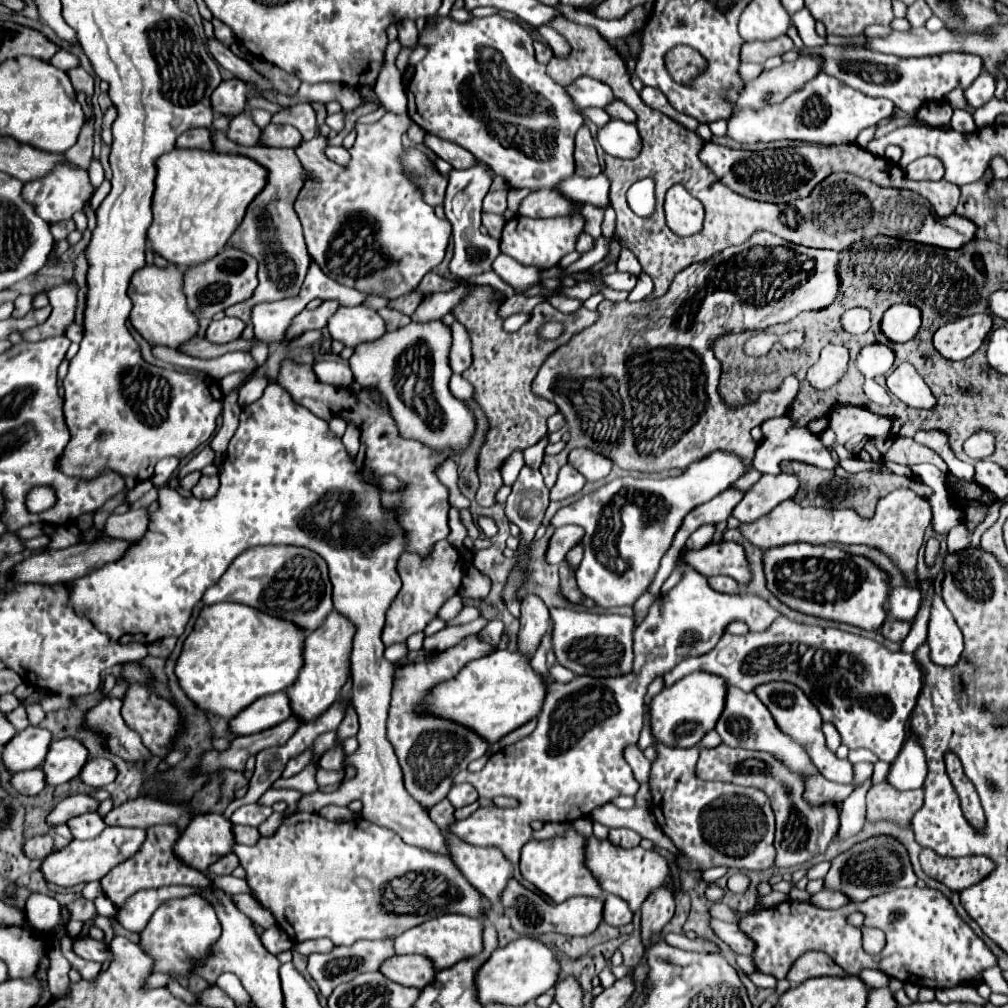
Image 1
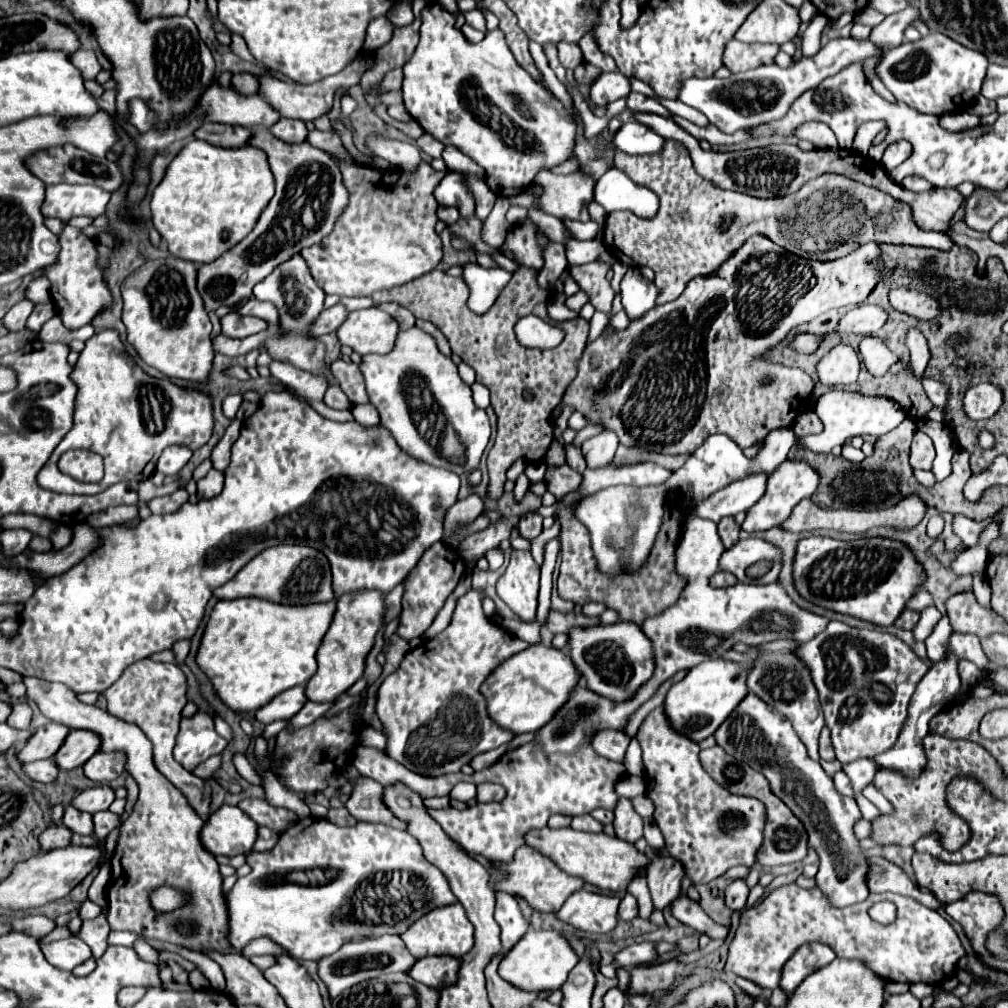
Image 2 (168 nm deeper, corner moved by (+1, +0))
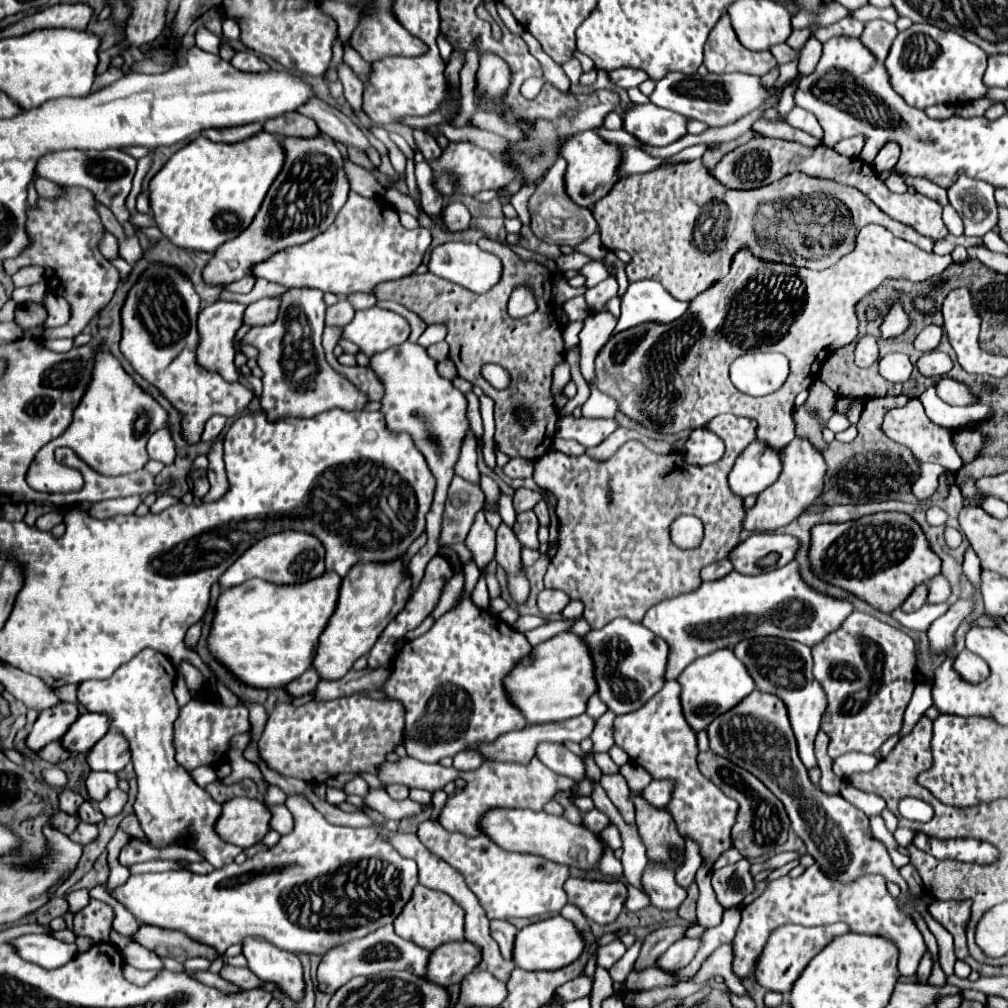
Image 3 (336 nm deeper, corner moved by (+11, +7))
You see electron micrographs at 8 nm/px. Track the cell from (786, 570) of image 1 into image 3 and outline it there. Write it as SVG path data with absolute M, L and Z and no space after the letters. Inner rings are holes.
M874 513L848 523L824 523L810 529L810 569L824 583L836 585L882 613L898 609L912 589L940 573L940 559L930 551L916 521L900 513Z

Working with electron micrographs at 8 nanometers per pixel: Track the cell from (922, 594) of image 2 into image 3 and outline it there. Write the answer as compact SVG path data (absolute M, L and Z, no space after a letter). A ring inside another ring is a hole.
M936 575L928 581L928 603L944 603L950 595L950 585L942 575Z

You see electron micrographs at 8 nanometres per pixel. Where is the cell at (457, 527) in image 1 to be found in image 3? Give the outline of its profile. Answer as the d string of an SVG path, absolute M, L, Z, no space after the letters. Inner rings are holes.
M468 433L464 439L464 451L460 455L460 461L456 463L456 475L470 483L480 483L480 471L476 467L476 437L474 433Z

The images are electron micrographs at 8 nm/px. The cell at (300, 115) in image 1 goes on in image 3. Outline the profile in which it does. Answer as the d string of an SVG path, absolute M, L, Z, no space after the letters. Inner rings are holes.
M344 159L344 169L346 169L346 177L348 177L348 181L350 181L350 187L356 191L356 193L360 193L360 195L380 195L380 197L384 197L384 189L380 187L380 183L364 169L364 167L360 167L360 165L356 165L356 163L352 163L350 159Z

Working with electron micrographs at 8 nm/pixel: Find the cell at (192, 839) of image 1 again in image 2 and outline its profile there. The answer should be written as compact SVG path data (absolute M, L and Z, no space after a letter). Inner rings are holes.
M222 806L204 824L202 842L214 856L236 856L252 852L258 826L238 806Z

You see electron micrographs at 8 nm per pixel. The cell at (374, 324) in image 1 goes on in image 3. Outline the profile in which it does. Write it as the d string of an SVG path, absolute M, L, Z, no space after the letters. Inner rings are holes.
M376 305L356 311L354 319L342 327L342 337L356 343L368 357L404 343L408 335L408 323L400 315Z

